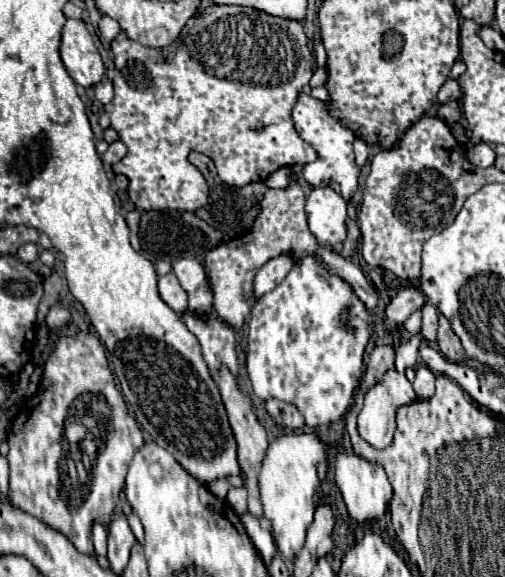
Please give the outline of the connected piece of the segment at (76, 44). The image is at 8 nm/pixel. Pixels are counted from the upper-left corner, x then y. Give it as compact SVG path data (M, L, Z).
M67 20L61 40L61 58L69 76L83 88L99 84L105 74L101 54L83 20Z

